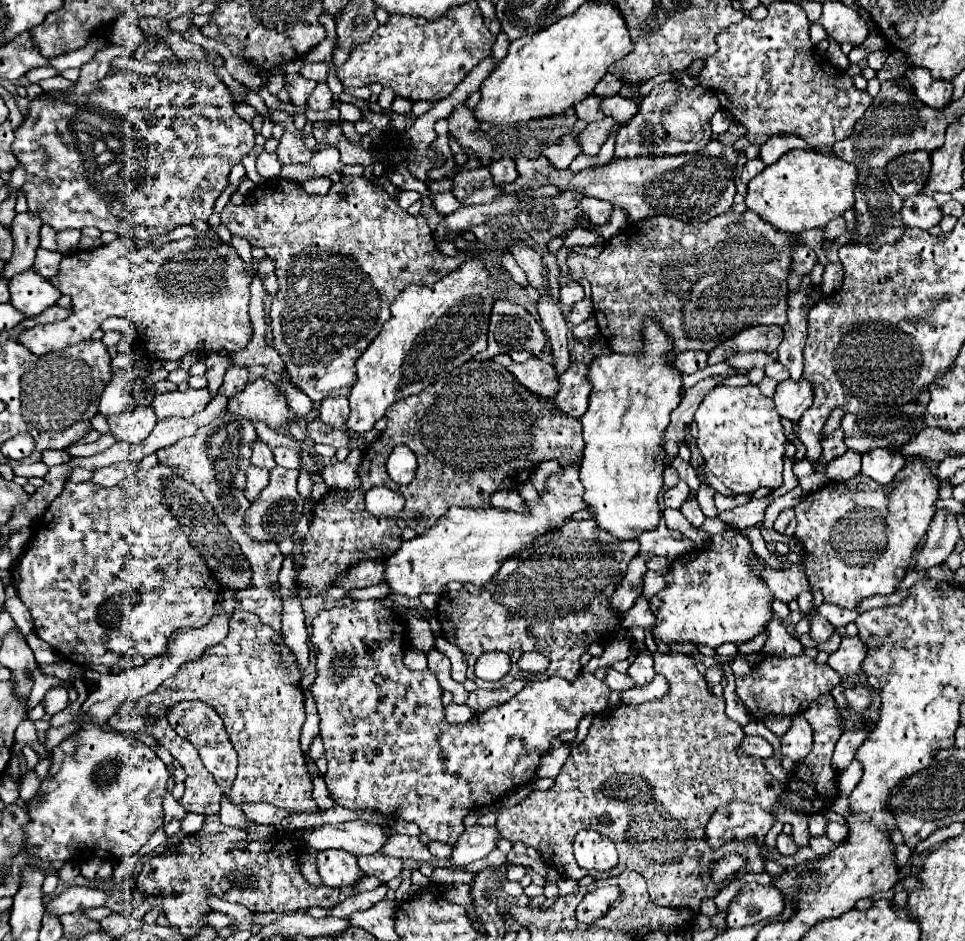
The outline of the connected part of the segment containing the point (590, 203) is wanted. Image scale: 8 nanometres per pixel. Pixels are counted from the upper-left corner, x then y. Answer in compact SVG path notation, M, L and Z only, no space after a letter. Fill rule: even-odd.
M594 197L582 199L580 207L584 209L584 213L590 217L590 221L592 221L594 225L608 225L610 215L612 215L612 211L614 211L612 203L606 203L606 201L600 201L600 199L594 199Z

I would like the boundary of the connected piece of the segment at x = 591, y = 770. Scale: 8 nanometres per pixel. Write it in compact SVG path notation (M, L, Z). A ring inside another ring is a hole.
M656 651L654 653L654 668L655 672L664 675L670 683L670 689L668 693L658 699L658 701L648 701L648 703L642 703L642 705L624 705L624 703L618 703L616 707L610 707L604 715L594 715L594 721L592 721L592 727L588 731L588 737L584 739L584 743L580 747L574 747L566 759L566 763L562 765L562 771L560 775L556 777L556 783L554 787L546 789L546 791L532 791L522 803L518 803L516 807L510 807L510 809L496 809L494 805L490 805L490 811L496 813L496 829L500 831L502 837L506 837L508 841L522 841L526 847L534 847L536 851L540 851L542 859L546 863L550 863L552 867L556 867L560 871L560 857L566 857L566 855L572 855L572 839L576 835L576 831L580 829L594 829L594 831L600 831L600 835L606 835L608 839L612 839L616 843L616 849L618 849L618 855L620 855L620 863L618 863L618 871L624 871L624 869L630 869L630 871L638 871L646 883L648 883L648 889L650 889L650 899L656 903L656 905L662 905L662 907L690 907L694 911L700 911L700 903L704 899L714 899L722 885L716 885L710 877L710 865L716 863L718 859L724 859L726 855L732 855L732 851L738 851L738 855L742 855L746 861L748 861L748 867L746 871L748 873L764 873L764 859L758 855L758 845L754 839L746 841L746 843L728 843L720 849L712 849L706 839L704 839L704 827L710 819L710 815L720 807L720 805L728 805L730 801L746 801L746 803L758 803L762 805L766 811L772 811L776 815L778 821L784 821L784 823L790 823L792 825L792 839L796 845L804 847L808 845L810 841L810 831L808 831L808 821L806 821L806 815L798 815L794 813L790 807L782 805L778 799L780 799L780 793L784 791L782 783L778 783L762 765L760 759L754 759L754 757L740 757L736 753L736 747L740 743L740 725L730 721L724 713L724 699L712 695L708 691L708 685L706 685L706 679L700 675L696 663L692 657L688 655L682 655L682 653L660 653Z

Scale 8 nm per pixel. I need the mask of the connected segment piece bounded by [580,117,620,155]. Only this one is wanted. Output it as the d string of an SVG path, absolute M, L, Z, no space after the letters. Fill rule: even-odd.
M604 117L602 121L590 123L590 125L582 131L582 135L580 135L582 153L584 153L584 155L598 155L600 147L604 145L604 141L608 139L608 135L610 135L616 127L620 127L620 123L618 123L618 121L612 121L610 117Z

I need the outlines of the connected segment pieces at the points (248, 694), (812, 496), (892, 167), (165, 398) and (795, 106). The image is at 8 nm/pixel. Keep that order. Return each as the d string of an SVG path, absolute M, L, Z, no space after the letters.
M236 611L222 643L208 647L200 659L184 663L174 677L158 687L158 691L134 703L124 703L118 715L108 719L108 725L120 731L142 733L144 715L154 715L158 723L144 723L144 731L176 759L176 745L166 745L166 735L176 737L166 719L168 707L186 699L208 703L220 713L230 743L240 757L238 775L226 797L236 805L272 803L294 813L312 813L318 811L318 807L312 799L312 777L306 771L306 759L302 757L298 741L304 723L304 693L300 689L300 679L296 655L284 643L282 631L264 625L254 613Z
M912 459L904 469L894 477L892 483L880 485L866 475L856 475L848 483L830 481L818 491L808 493L796 507L796 533L794 537L802 543L804 567L812 587L818 587L824 593L826 603L834 603L844 609L856 609L856 605L872 595L890 595L896 585L904 579L912 551L926 535L926 529L936 513L934 501L938 499L940 481L938 477L918 459Z
M926 151L898 155L898 159L892 159L886 165L886 173L892 189L902 195L902 199L918 195L926 185L926 177L930 175L930 155Z
M208 387L204 389L186 389L186 391L172 391L155 395L152 407L155 410L157 420L166 417L192 417L200 413L208 403L212 395Z
M776 1L768 7L768 17L756 21L744 17L740 23L730 25L718 33L718 51L704 61L704 67L692 77L698 85L710 89L720 99L724 111L728 111L740 125L746 127L746 137L750 143L766 143L776 133L788 133L802 137L810 147L834 145L852 135L856 121L870 107L872 97L866 91L854 87L852 77L834 67L820 65L814 53L814 45L808 37L810 23L802 7L794 1Z

